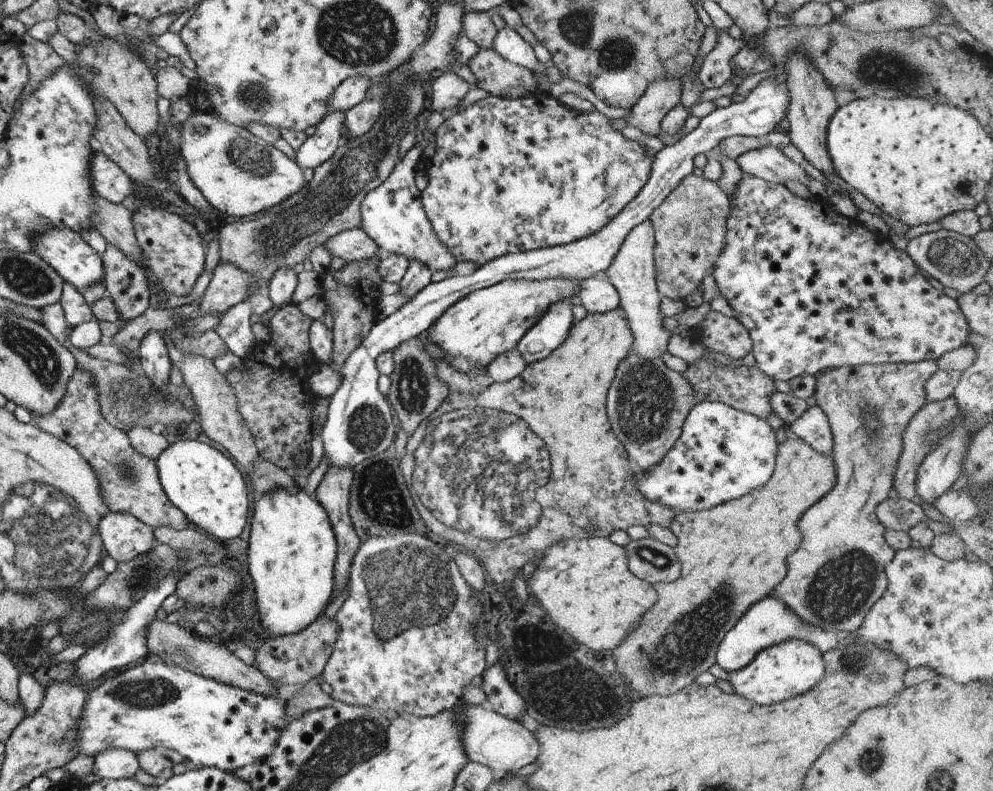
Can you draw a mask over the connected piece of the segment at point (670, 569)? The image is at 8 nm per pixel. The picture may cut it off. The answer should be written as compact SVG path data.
M655 539L630 540L624 545L628 569L639 580L654 585L674 582L681 567L672 547Z

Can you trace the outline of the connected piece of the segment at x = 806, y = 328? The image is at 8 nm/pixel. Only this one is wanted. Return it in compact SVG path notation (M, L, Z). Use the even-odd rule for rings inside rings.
M744 174L735 194L730 197L731 214L727 221L724 251L716 260L713 276L722 296L734 309L737 319L750 334L756 366L774 381L789 381L796 376L812 374L815 377L824 368L854 367L859 365L886 365L889 363L916 363L938 361L944 354L968 344L969 327L959 303L934 286L920 273L919 268L905 252L895 248L887 237L868 231L857 220L838 214L825 200L796 196L782 184L768 183L759 177Z

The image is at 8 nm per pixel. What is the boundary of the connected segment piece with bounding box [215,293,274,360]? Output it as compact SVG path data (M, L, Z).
M255 293L221 316L215 332L224 342L227 350L243 360L252 353L257 341L250 325L250 316L268 314L274 308L274 303L267 293Z

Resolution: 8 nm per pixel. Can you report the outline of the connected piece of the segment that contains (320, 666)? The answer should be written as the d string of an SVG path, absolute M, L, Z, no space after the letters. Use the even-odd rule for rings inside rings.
M321 615L303 632L264 640L256 651L256 669L272 680L276 686L306 685L313 678L323 674L334 651L339 633L340 628L337 621Z

